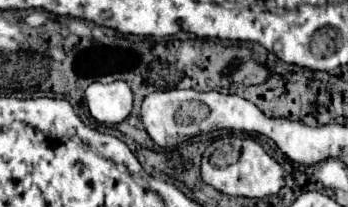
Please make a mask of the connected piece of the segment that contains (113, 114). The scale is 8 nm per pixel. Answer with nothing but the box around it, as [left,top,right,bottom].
[85,81,133,125]

